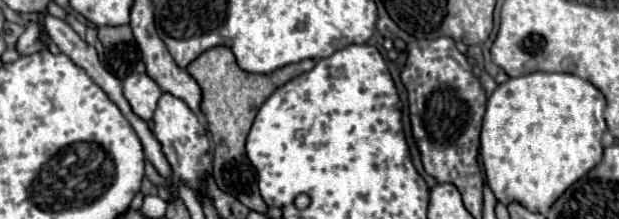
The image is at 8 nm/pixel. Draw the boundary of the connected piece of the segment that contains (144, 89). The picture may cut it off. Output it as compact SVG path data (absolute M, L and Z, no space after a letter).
M131 73L127 79L123 79L123 95L137 117L141 117L143 121L151 121L157 101L161 97L161 89L145 73Z

